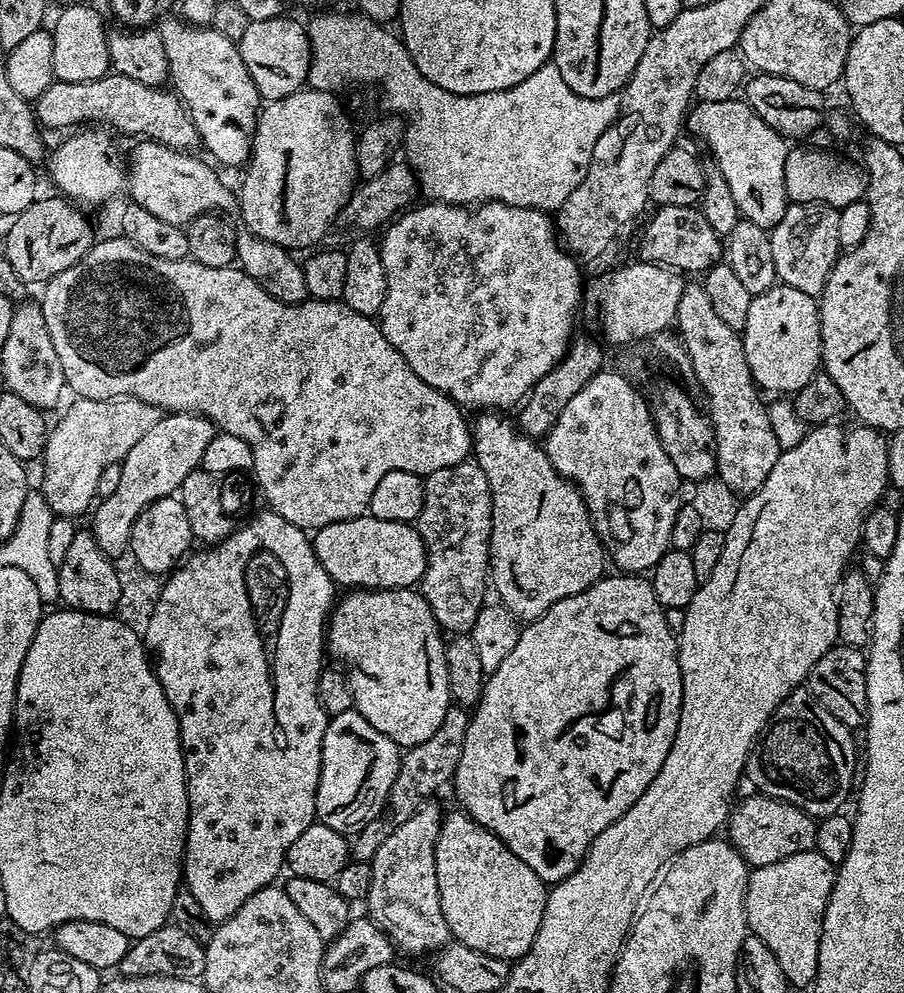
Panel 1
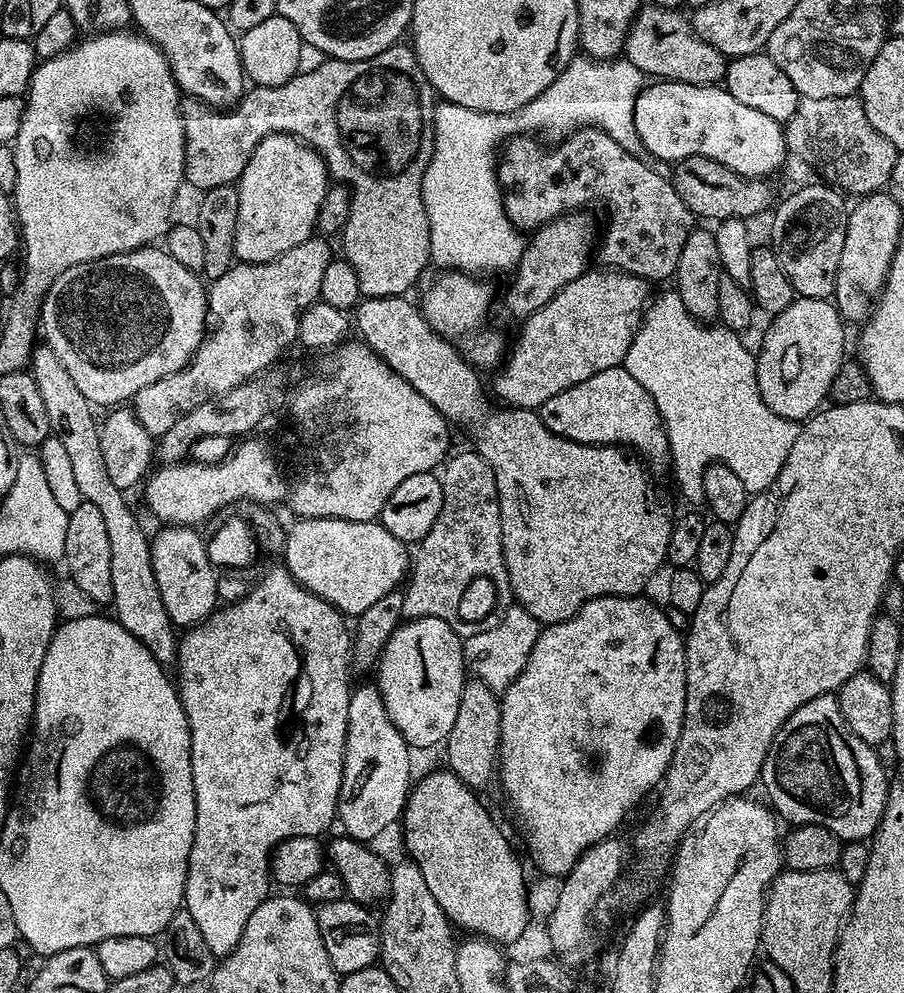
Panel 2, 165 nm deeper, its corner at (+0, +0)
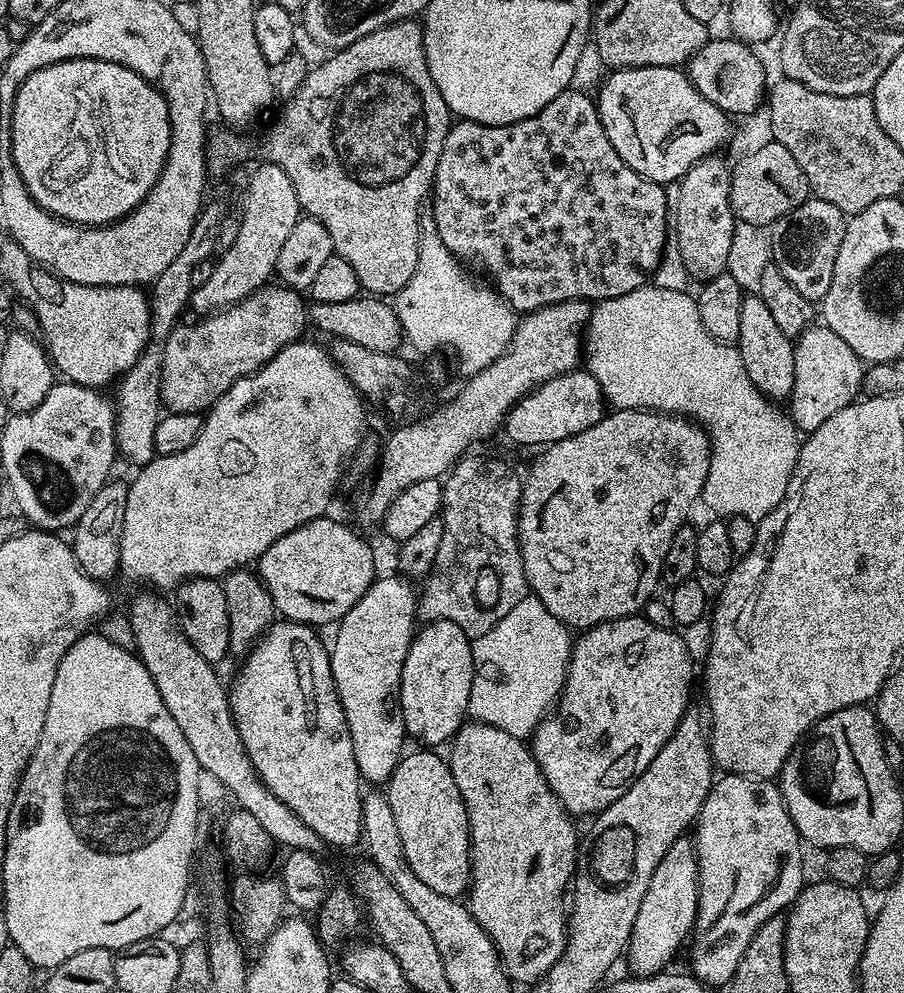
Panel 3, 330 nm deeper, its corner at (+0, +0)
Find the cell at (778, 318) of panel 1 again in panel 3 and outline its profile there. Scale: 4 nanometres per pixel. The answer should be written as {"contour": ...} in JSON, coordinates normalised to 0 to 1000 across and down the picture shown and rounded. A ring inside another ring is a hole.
{"contour":[[[899,328],[879,339],[878,389],[875,399],[869,404],[869,411],[873,411],[871,414],[882,432],[889,437],[905,433],[905,429],[909,429],[909,425],[914,425],[914,421],[923,421],[923,417],[927,417],[927,413],[931,413],[937,407],[948,402],[956,389],[957,370],[957,364],[951,363],[949,356],[945,356],[945,352],[940,352],[940,348],[936,348],[936,344],[931,344],[931,340],[927,340],[927,336],[923,336],[923,332],[918,332],[914,328]]]}

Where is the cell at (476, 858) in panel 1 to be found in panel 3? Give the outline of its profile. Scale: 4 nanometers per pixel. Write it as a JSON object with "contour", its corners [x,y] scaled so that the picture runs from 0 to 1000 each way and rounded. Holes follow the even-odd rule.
{"contour":[[[482,755],[465,756],[469,757],[452,756],[444,760],[436,779],[429,784],[427,801],[436,816],[436,824],[440,827],[440,840],[445,844],[445,856],[454,876],[458,876],[458,880],[462,880],[462,884],[467,884],[476,896],[485,896],[485,900],[490,902],[509,904],[517,899],[522,881],[522,849],[518,839],[515,812],[494,764],[490,760],[486,761]]]}

